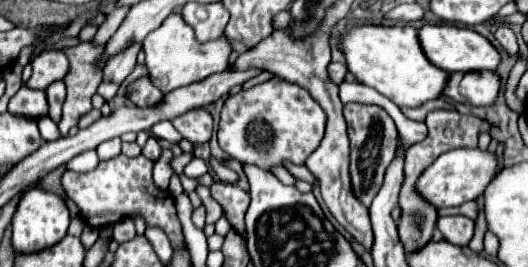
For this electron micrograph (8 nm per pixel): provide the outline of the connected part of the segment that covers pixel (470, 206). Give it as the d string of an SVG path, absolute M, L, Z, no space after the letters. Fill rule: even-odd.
M469 201L458 207L443 208L441 209L441 211L439 211L439 217L443 217L443 215L455 214L461 214L466 217L469 217L473 221L476 221L478 217L477 203L475 201Z

